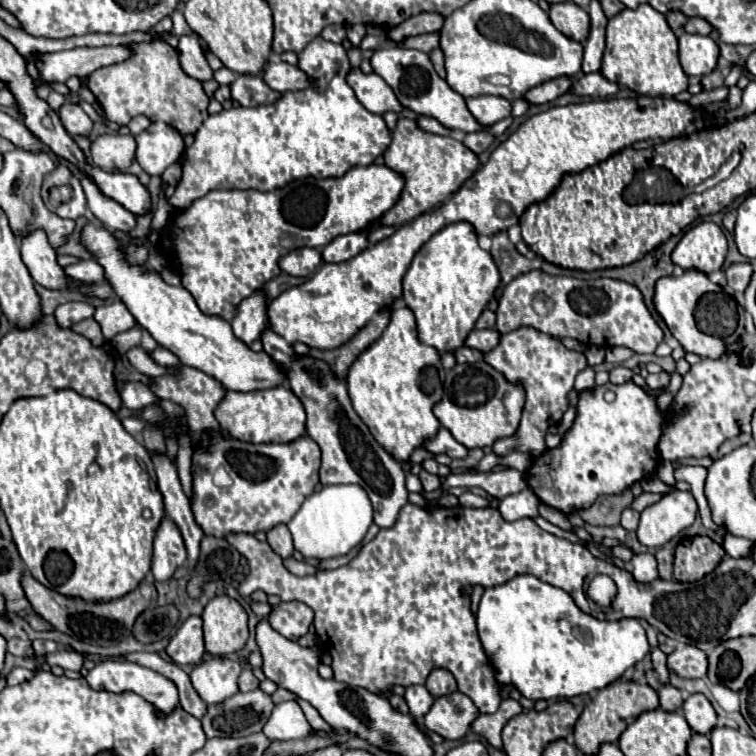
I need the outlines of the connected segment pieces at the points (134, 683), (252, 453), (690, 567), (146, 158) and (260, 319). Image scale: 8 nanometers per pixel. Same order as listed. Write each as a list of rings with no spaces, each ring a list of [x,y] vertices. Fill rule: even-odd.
[[[103,661],[103,663],[97,664],[92,670],[90,670],[85,677],[87,683],[101,691],[113,691],[113,693],[123,693],[123,691],[135,691],[137,695],[143,695],[149,703],[153,703],[159,711],[159,715],[169,715],[177,705],[179,705],[179,695],[177,695],[177,687],[171,679],[147,669],[147,667],[141,667],[137,663],[129,663],[129,661]]]
[[[203,431],[199,437],[199,447],[193,453],[193,513],[195,521],[201,525],[205,535],[215,535],[215,537],[225,537],[227,533],[255,533],[255,531],[269,531],[277,523],[289,523],[295,511],[299,511],[301,503],[305,497],[309,497],[319,483],[319,463],[321,463],[321,451],[319,445],[309,437],[303,435],[295,439],[293,443],[279,445],[279,443],[263,443],[263,445],[253,445],[253,443],[243,443],[237,439],[223,439],[219,433],[213,431]],[[217,467],[223,467],[227,475],[233,479],[231,487],[217,487],[213,483],[213,471]],[[213,499],[213,505],[207,507],[205,501]]]
[[[687,537],[675,549],[675,579],[693,583],[711,573],[725,551],[709,537]]]
[[[151,123],[149,129],[137,137],[137,161],[149,175],[161,175],[171,163],[185,153],[183,137],[177,129],[163,123]]]
[[[255,291],[247,299],[243,299],[231,325],[233,325],[233,335],[245,345],[251,345],[255,339],[259,339],[259,335],[269,327],[265,293]]]

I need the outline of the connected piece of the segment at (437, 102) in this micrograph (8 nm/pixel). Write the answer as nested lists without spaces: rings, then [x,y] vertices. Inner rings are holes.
[[[391,45],[391,47],[381,47],[373,53],[371,57],[371,67],[377,75],[381,75],[387,85],[393,89],[395,97],[399,99],[399,103],[419,115],[427,115],[437,119],[443,127],[451,129],[451,131],[463,131],[463,133],[473,133],[473,131],[487,131],[491,135],[501,135],[513,121],[513,117],[501,119],[493,125],[481,125],[467,109],[465,99],[453,91],[445,79],[441,79],[435,69],[433,63],[429,59],[427,53],[417,51],[417,49],[405,49],[399,45]]]

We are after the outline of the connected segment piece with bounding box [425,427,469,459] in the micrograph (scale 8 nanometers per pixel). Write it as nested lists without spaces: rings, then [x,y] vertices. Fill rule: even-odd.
[[[441,427],[439,429],[439,435],[435,437],[435,439],[429,439],[427,443],[425,443],[425,449],[429,449],[431,453],[445,453],[445,455],[449,455],[451,459],[465,459],[467,455],[469,455],[469,449],[465,447],[465,445],[461,445],[451,433],[449,433],[449,429],[445,429],[445,427]]]

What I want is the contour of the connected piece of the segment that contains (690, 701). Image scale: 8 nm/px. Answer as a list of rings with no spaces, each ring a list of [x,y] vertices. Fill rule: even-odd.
[[[701,693],[689,695],[685,699],[683,713],[685,713],[685,719],[687,719],[689,727],[695,733],[709,735],[713,731],[713,727],[717,725],[717,713],[715,713],[715,709],[709,703],[709,699],[705,695],[701,695]]]

